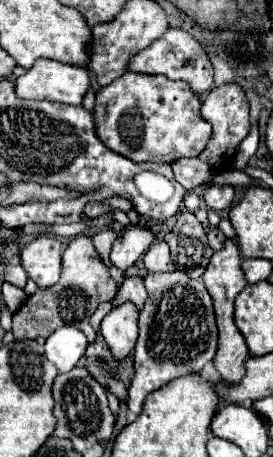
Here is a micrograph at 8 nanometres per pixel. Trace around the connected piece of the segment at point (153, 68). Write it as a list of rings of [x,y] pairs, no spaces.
[[[170,28],[168,32],[164,32],[164,36],[160,40],[154,40],[150,44],[150,48],[136,52],[136,56],[132,56],[132,60],[128,60],[128,70],[142,72],[142,74],[162,74],[170,80],[184,80],[190,84],[190,88],[196,96],[202,96],[204,92],[208,92],[214,86],[214,82],[212,82],[214,68],[212,68],[210,58],[206,56],[206,52],[198,44],[198,40],[182,28]]]

